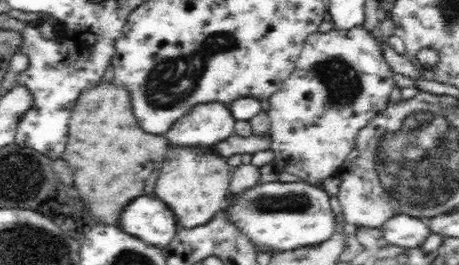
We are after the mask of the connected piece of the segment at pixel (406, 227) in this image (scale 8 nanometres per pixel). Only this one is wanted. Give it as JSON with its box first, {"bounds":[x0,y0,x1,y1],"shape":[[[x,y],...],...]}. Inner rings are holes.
{"bounds":[384,214,432,248],"shape":[[[398,214],[384,225],[384,239],[390,244],[408,248],[422,247],[430,237],[432,226],[430,218]]]}

